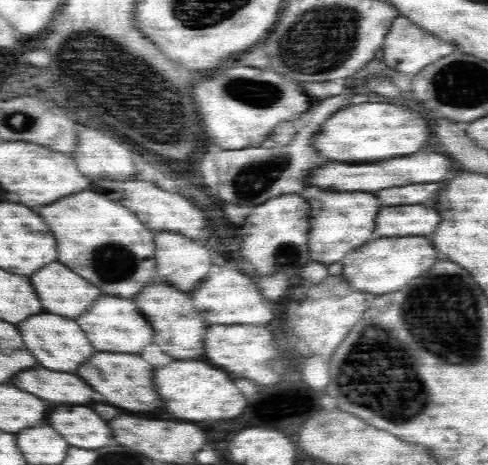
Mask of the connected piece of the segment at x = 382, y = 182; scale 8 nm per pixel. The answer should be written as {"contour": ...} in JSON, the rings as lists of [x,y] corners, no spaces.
{"contour":[[[413,154],[413,156],[401,156],[391,158],[383,162],[369,162],[369,164],[331,164],[323,166],[323,170],[315,170],[311,174],[311,186],[319,186],[319,190],[383,190],[391,186],[405,186],[411,182],[439,182],[445,180],[447,172],[453,168],[451,160],[443,154]]]}

